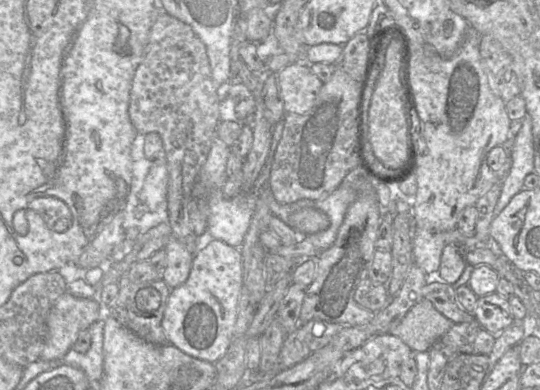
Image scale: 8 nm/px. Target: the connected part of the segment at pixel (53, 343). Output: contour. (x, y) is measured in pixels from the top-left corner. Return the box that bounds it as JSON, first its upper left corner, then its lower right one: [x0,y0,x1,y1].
[40,291,104,360]

